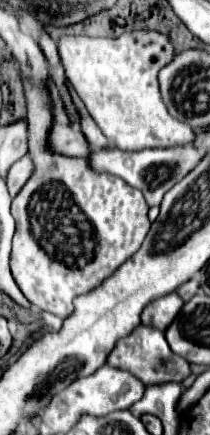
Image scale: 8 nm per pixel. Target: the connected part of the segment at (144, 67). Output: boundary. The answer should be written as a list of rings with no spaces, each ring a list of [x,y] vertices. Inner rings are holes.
[[[132,30],[118,38],[90,38],[64,34],[56,40],[68,80],[86,104],[104,136],[122,150],[166,148],[194,140],[194,132],[166,110],[160,96],[158,72],[176,56],[168,34]]]

